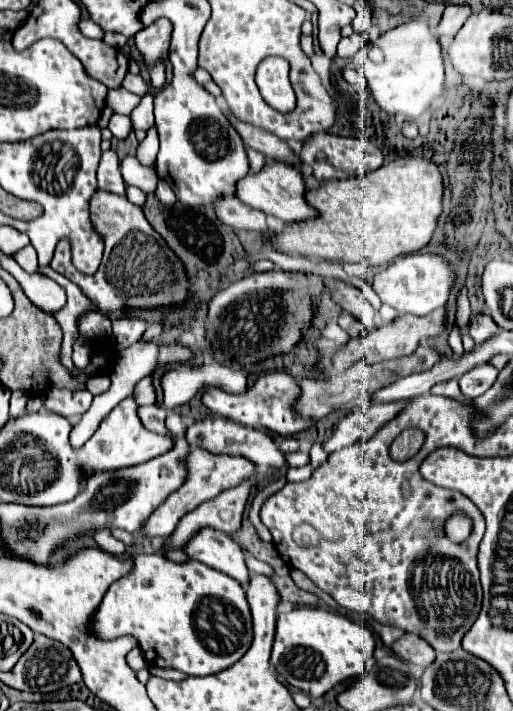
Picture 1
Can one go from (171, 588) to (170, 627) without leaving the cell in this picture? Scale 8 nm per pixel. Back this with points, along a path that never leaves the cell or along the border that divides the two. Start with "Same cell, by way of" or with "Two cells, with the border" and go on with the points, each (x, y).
Same cell, by way of (167, 608)

